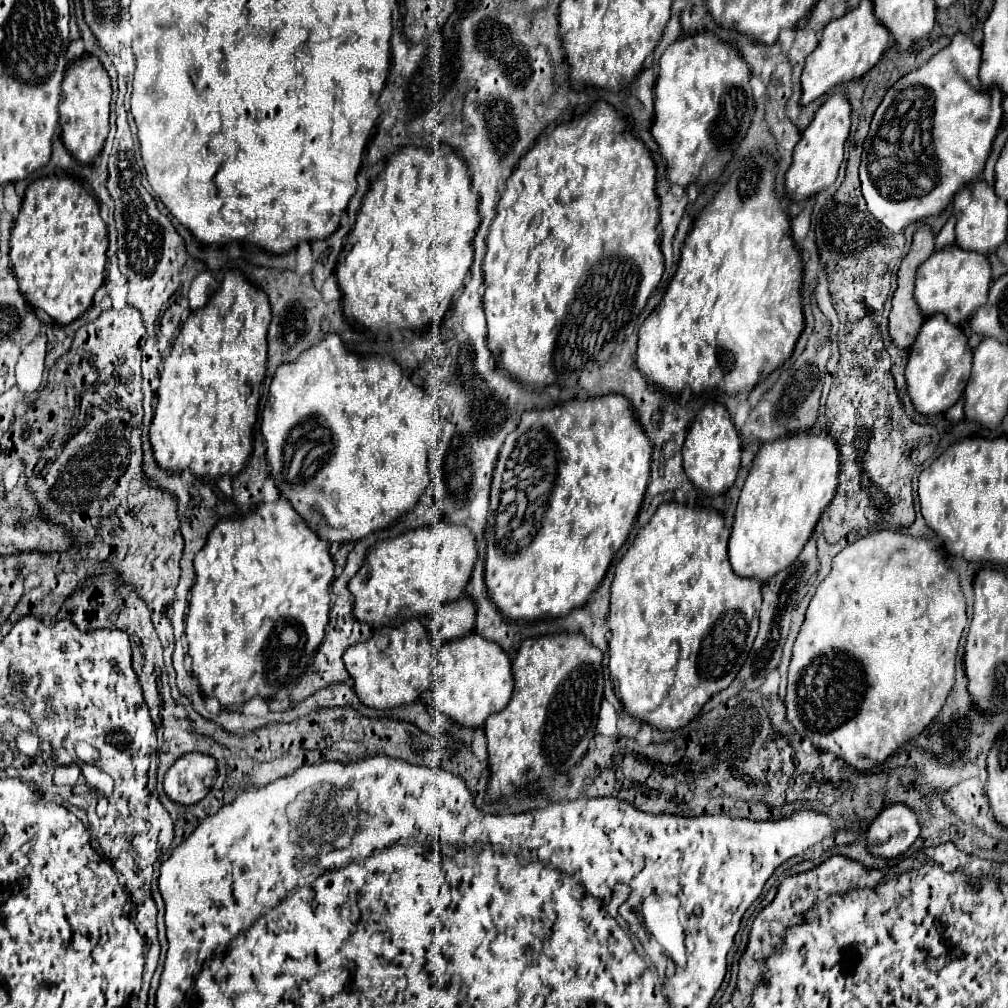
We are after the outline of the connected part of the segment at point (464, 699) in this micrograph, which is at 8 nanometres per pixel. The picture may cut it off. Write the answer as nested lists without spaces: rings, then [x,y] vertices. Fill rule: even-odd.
[[[473,632],[465,638],[445,642],[437,653],[437,660],[438,678],[431,690],[431,706],[445,718],[467,728],[479,728],[491,714],[501,712],[509,704],[513,692],[511,662],[495,642],[485,642],[481,634]]]

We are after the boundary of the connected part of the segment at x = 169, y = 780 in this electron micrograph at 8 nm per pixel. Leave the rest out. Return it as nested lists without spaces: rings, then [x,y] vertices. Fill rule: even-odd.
[[[185,754],[165,774],[163,790],[177,804],[197,804],[217,776],[217,762],[207,754]]]

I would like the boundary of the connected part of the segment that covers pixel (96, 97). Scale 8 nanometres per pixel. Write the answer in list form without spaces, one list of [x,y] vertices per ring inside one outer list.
[[[89,54],[75,60],[65,72],[63,96],[59,102],[59,124],[61,140],[77,162],[91,164],[103,150],[105,138],[109,134],[109,104],[111,104],[111,80],[107,72],[101,68],[101,62]]]

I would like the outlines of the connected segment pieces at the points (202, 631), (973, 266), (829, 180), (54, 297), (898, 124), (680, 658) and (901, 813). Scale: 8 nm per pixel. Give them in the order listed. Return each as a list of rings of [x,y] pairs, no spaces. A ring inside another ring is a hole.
[[[277,500],[273,504],[261,504],[255,512],[243,516],[243,518],[225,518],[221,520],[209,534],[209,542],[201,548],[201,552],[193,560],[195,566],[195,584],[191,588],[189,598],[189,616],[185,620],[185,636],[189,642],[189,656],[191,656],[191,668],[197,676],[201,690],[207,698],[217,698],[221,706],[241,706],[243,702],[259,696],[263,700],[273,700],[281,688],[295,686],[301,680],[301,674],[305,674],[309,662],[313,660],[313,654],[317,652],[319,644],[325,638],[325,630],[329,624],[329,588],[333,580],[335,564],[329,556],[329,544],[321,540],[307,524],[305,520],[293,510],[289,500]]]
[[[953,244],[951,248],[935,252],[919,266],[913,298],[919,304],[923,316],[941,312],[949,318],[949,322],[961,324],[969,320],[975,314],[975,310],[987,302],[989,282],[991,282],[991,266],[987,256],[977,254],[973,250],[961,250],[957,248],[957,244]]]
[[[845,94],[829,96],[815,112],[811,124],[803,130],[801,140],[793,150],[793,162],[785,172],[785,188],[795,202],[807,200],[835,182],[839,166],[843,162],[843,152],[845,152],[843,144],[849,136],[849,126],[851,126],[851,104],[847,96]]]
[[[47,176],[33,181],[27,186],[21,212],[15,220],[11,232],[11,264],[19,280],[19,292],[33,308],[47,312],[57,324],[69,324],[75,318],[83,316],[93,304],[95,290],[105,280],[105,262],[107,262],[107,226],[99,214],[99,202],[87,192],[83,184],[69,176]]]
[[[957,34],[951,44],[939,50],[927,64],[901,76],[879,104],[869,136],[863,144],[859,174],[869,212],[891,232],[901,232],[905,226],[917,220],[939,216],[949,206],[953,194],[961,190],[961,186],[975,182],[983,172],[993,138],[1001,128],[1003,92],[997,88],[987,88],[979,82],[979,64],[981,48],[975,46],[969,36]],[[969,88],[979,92],[977,98],[969,98]]]
[[[675,502],[661,504],[647,526],[643,526],[635,538],[635,542],[629,546],[625,556],[615,568],[615,578],[611,584],[611,612],[609,612],[609,628],[613,632],[609,640],[609,672],[615,694],[621,698],[625,712],[637,720],[643,720],[651,724],[653,728],[667,732],[687,726],[703,708],[703,704],[715,696],[717,692],[725,690],[735,676],[739,674],[741,666],[747,660],[747,654],[753,646],[757,628],[759,628],[759,610],[761,610],[761,582],[755,578],[741,578],[733,572],[727,556],[727,540],[729,540],[729,528],[725,526],[723,518],[715,510],[707,508],[687,508],[679,506]]]
[[[905,804],[883,808],[867,828],[867,850],[875,858],[895,858],[903,854],[917,838],[917,816]]]

